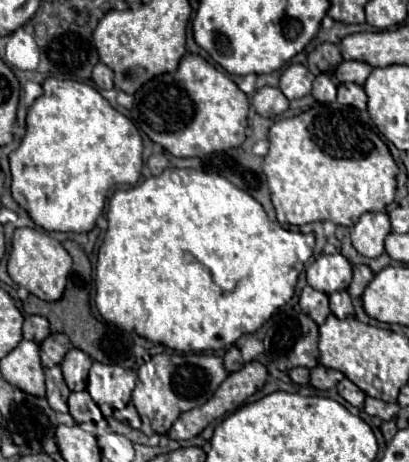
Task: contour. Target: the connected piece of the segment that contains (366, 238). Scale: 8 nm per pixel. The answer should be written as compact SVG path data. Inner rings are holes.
M365 213L351 227L353 247L365 257L379 257L385 247L383 241L391 233L391 223L387 213Z

